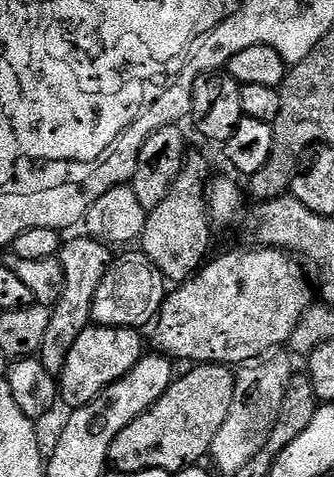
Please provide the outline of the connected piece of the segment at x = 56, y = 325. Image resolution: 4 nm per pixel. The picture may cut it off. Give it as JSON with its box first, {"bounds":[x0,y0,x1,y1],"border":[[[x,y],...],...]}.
{"bounds":[37,237,113,376],"border":[[[90,237],[82,238],[71,239],[68,243],[66,240],[60,246],[57,256],[63,270],[63,292],[52,310],[49,330],[45,333],[37,356],[39,362],[45,365],[47,372],[53,376],[58,376],[63,370],[65,357],[73,347],[73,341],[77,341],[79,334],[92,322],[93,297],[113,262],[112,248],[108,244]]]}

